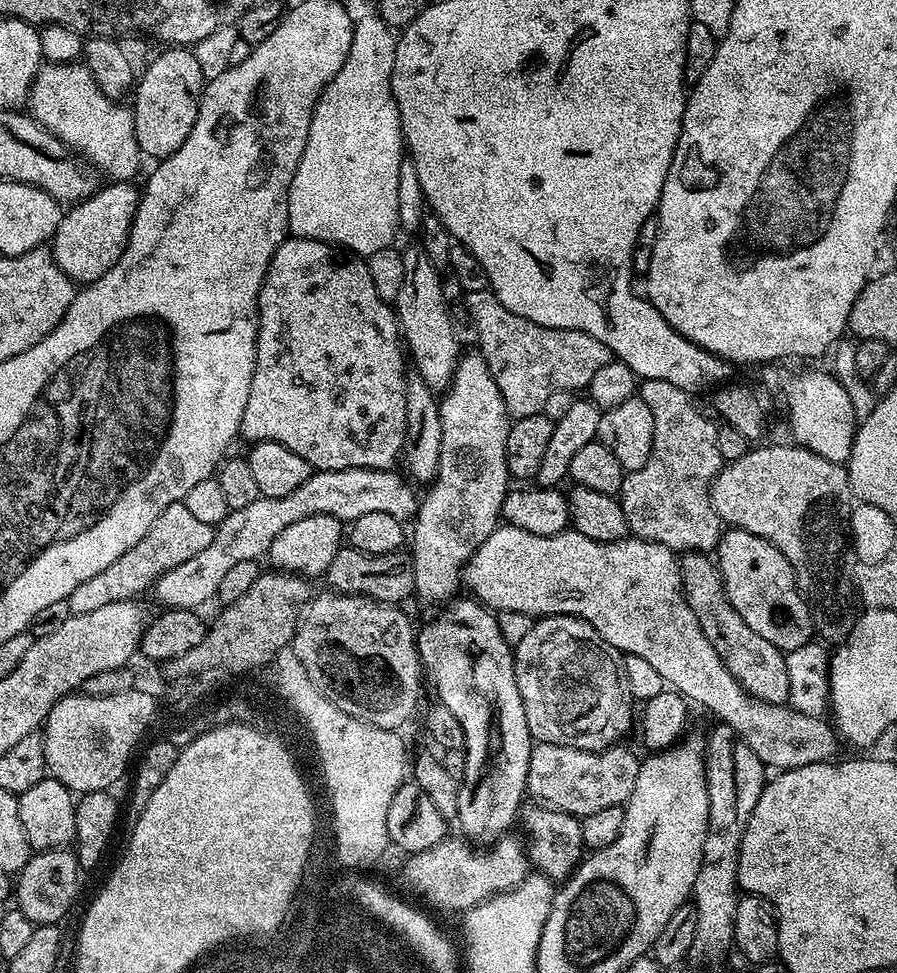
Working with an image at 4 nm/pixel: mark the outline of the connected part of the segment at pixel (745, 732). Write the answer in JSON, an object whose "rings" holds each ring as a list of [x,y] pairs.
{"rings":[[[497,526],[490,534],[490,538],[486,538],[486,542],[482,542],[482,546],[478,546],[476,553],[468,559],[468,563],[462,573],[462,580],[466,588],[473,592],[469,593],[480,604],[492,610],[502,612],[514,610],[533,618],[541,616],[576,616],[580,620],[585,620],[590,626],[594,626],[594,630],[598,630],[598,634],[602,634],[602,638],[606,638],[606,642],[610,642],[610,646],[617,648],[624,656],[643,658],[646,662],[650,662],[650,666],[654,666],[654,670],[658,670],[658,674],[662,674],[665,685],[671,686],[675,691],[679,692],[686,701],[691,702],[693,705],[696,703],[701,704],[704,708],[709,708],[717,716],[715,719],[719,723],[738,730],[738,734],[750,746],[750,750],[754,750],[754,754],[758,754],[760,761],[769,769],[787,770],[790,768],[801,768],[811,764],[823,764],[835,757],[832,755],[836,752],[838,737],[835,727],[827,719],[810,717],[809,714],[799,713],[798,710],[784,704],[767,704],[761,700],[756,700],[748,695],[748,691],[733,678],[730,670],[726,670],[726,666],[722,662],[718,650],[714,650],[710,638],[706,638],[706,634],[702,634],[702,626],[698,626],[698,618],[694,614],[694,610],[690,610],[688,600],[684,596],[684,579],[680,573],[680,561],[677,553],[666,546],[655,544],[649,540],[637,540],[635,538],[625,538],[623,540],[615,540],[614,542],[598,542],[597,540],[586,538],[582,533],[575,530],[565,530],[556,536],[539,536],[538,534],[530,534],[521,528]]]}

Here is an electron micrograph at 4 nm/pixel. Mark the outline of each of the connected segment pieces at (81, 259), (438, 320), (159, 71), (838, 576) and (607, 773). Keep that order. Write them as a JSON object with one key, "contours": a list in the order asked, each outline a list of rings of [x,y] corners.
{"contours":[[[[108,182],[105,188],[103,185],[86,199],[73,203],[58,222],[58,230],[50,241],[52,259],[77,285],[93,284],[120,260],[140,201],[140,192],[134,185]]],[[[423,247],[403,249],[402,290],[398,290],[398,298],[394,302],[394,311],[400,321],[403,343],[407,355],[414,363],[415,371],[430,386],[434,394],[443,394],[452,385],[456,367],[462,355],[462,346],[458,338],[454,338],[452,313],[449,301],[444,301],[444,284],[440,281],[441,273],[426,258]]],[[[168,46],[160,52],[148,64],[148,69],[144,73],[139,73],[138,83],[134,88],[134,97],[136,96],[136,105],[131,105],[130,115],[132,125],[138,138],[138,146],[145,157],[156,156],[163,158],[174,154],[186,142],[194,122],[198,118],[200,109],[200,97],[204,95],[205,79],[202,74],[199,55],[195,51],[189,50],[184,46]]],[[[772,444],[769,448],[753,447],[742,458],[725,463],[723,467],[721,467],[720,473],[718,473],[715,480],[712,482],[712,505],[725,525],[734,528],[744,528],[750,534],[758,534],[758,538],[766,538],[766,542],[770,542],[784,555],[786,562],[790,562],[790,566],[794,570],[796,585],[799,586],[804,600],[808,603],[808,607],[812,609],[812,622],[815,631],[818,633],[819,639],[824,642],[829,642],[828,640],[840,642],[847,637],[848,633],[851,632],[854,627],[854,621],[852,621],[852,608],[848,605],[848,599],[851,598],[852,592],[854,596],[854,573],[858,568],[858,557],[854,547],[854,524],[853,521],[848,521],[852,516],[852,504],[854,505],[848,469],[844,464],[830,462],[826,458],[822,458],[818,454],[814,454],[805,448],[799,446],[791,447],[792,448],[787,448],[784,444]]],[[[537,743],[529,762],[527,795],[541,805],[568,812],[583,818],[606,807],[627,804],[634,794],[634,781],[638,779],[641,757],[625,746],[604,748],[600,752],[587,752],[570,746]]]]}

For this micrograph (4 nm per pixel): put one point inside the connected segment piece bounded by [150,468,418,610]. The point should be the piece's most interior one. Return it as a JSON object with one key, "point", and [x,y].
{"point":[245,534]}

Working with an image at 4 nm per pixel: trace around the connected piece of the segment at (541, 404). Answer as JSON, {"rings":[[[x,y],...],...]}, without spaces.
{"rings":[[[470,292],[463,297],[462,303],[465,308],[468,309],[469,318],[476,323],[476,329],[478,330],[478,351],[483,356],[486,366],[490,370],[490,374],[494,378],[494,382],[498,382],[498,390],[502,394],[502,402],[506,402],[506,410],[509,417],[519,418],[521,416],[539,416],[544,411],[546,406],[546,398],[549,398],[550,394],[554,391],[570,391],[575,393],[578,388],[580,390],[587,389],[590,378],[594,378],[594,374],[598,374],[598,370],[602,370],[602,366],[606,366],[614,359],[612,351],[603,344],[598,342],[598,338],[594,338],[588,332],[582,330],[570,330],[569,328],[547,328],[541,324],[535,324],[530,322],[526,318],[522,318],[518,314],[514,314],[510,310],[506,310],[506,306],[502,306],[502,302],[496,297],[493,292]]]}

